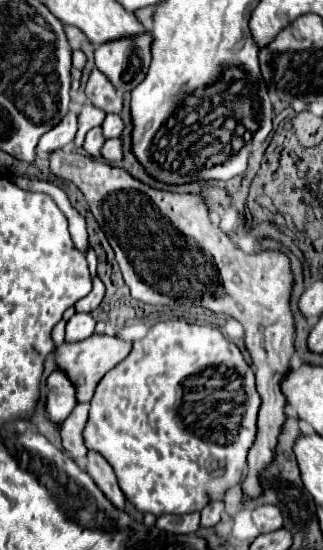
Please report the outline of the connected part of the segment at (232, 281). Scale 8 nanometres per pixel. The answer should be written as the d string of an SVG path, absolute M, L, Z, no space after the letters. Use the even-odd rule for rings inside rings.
M64 150L50 154L50 170L82 190L96 222L116 252L124 282L136 300L160 306L204 306L216 314L228 314L244 326L246 348L252 356L262 404L256 422L256 440L248 452L250 470L242 488L246 496L258 496L258 472L272 460L276 436L286 416L286 398L278 382L288 370L294 352L296 326L290 312L294 274L290 258L278 250L262 250L252 256L242 252L242 248L232 244L230 236L210 220L208 204L202 194L158 190L134 178L124 168L114 168L90 156Z

